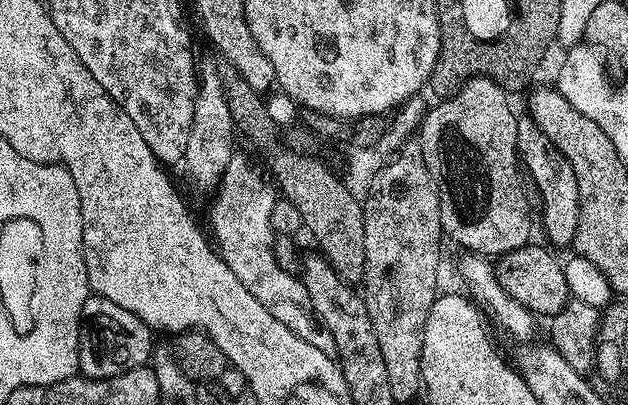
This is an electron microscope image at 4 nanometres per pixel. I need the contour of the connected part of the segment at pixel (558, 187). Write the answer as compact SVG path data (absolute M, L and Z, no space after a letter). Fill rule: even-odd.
M527 116L519 118L517 144L519 145L517 153L521 159L522 169L529 182L529 177L531 177L536 192L543 197L543 230L547 233L548 240L546 239L546 241L552 247L570 247L575 241L577 232L579 189L577 188L577 176L573 176L573 168L569 164L569 160L565 160L565 156L559 154L549 139L539 131L537 124Z

